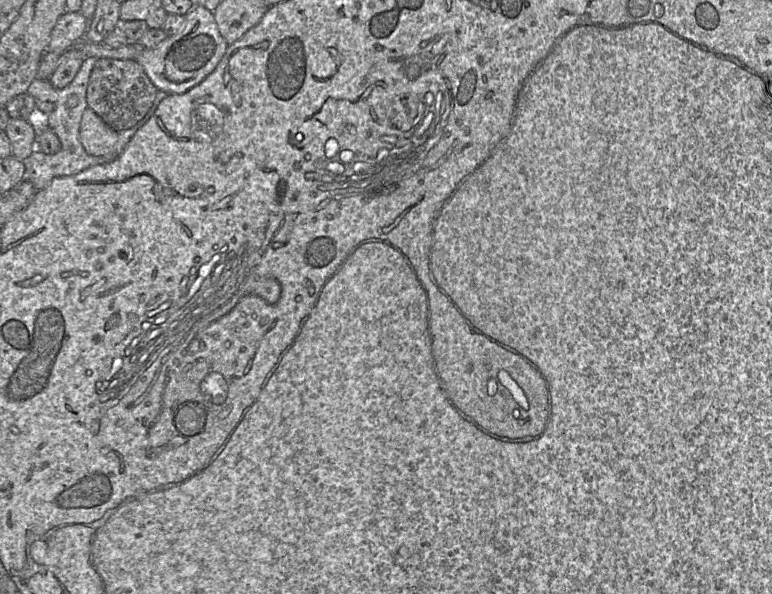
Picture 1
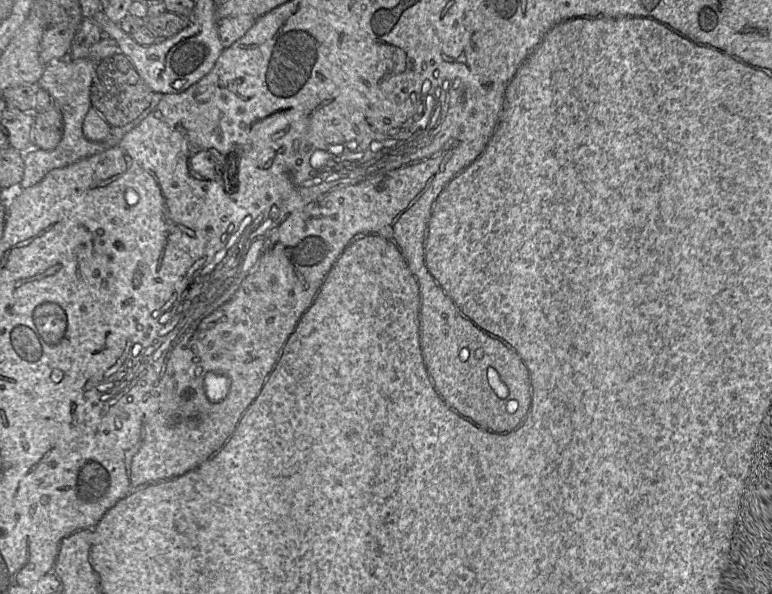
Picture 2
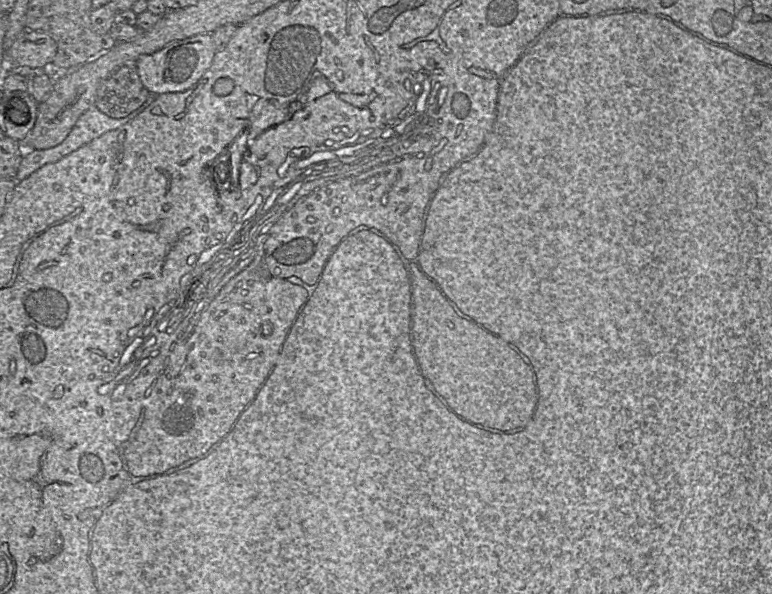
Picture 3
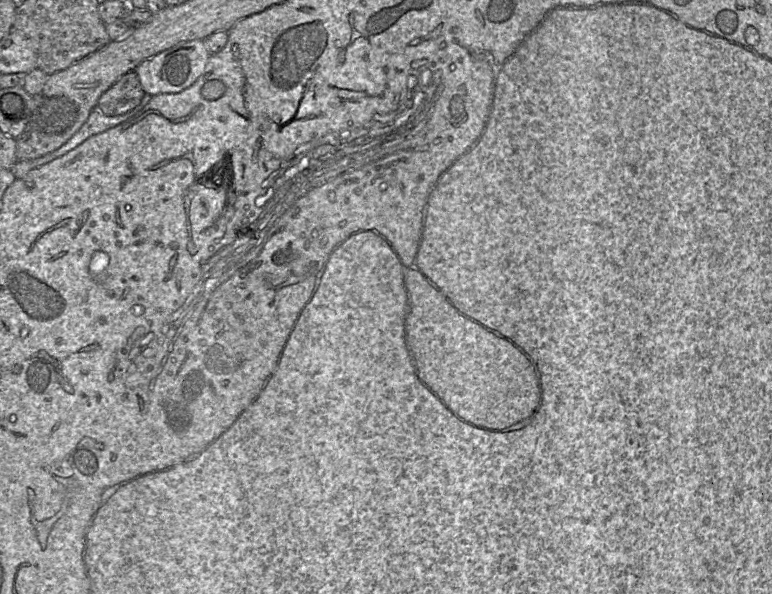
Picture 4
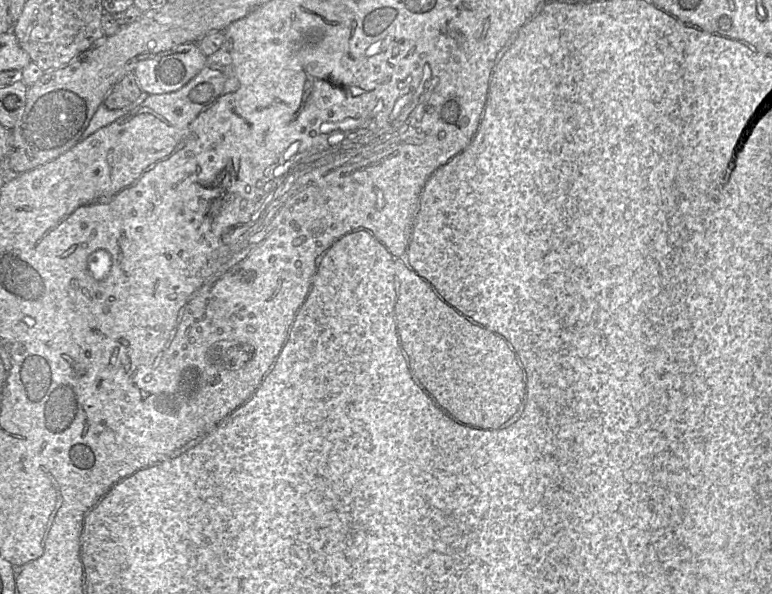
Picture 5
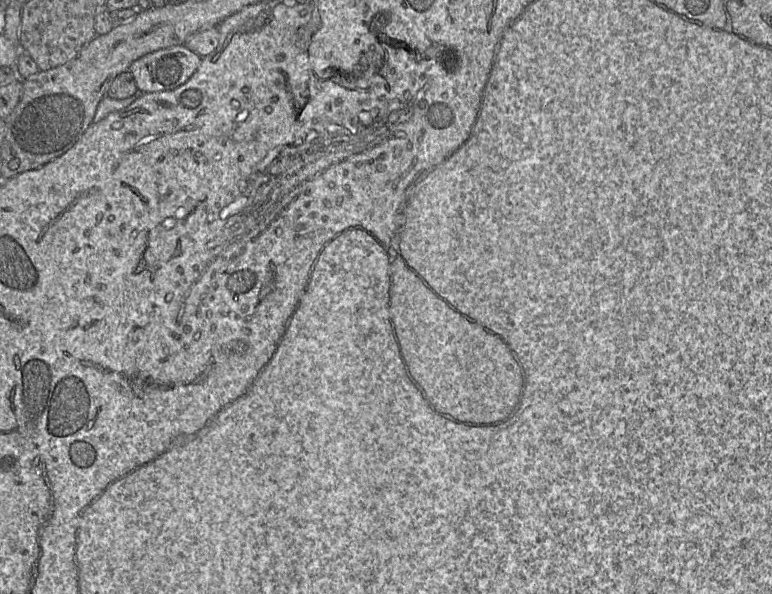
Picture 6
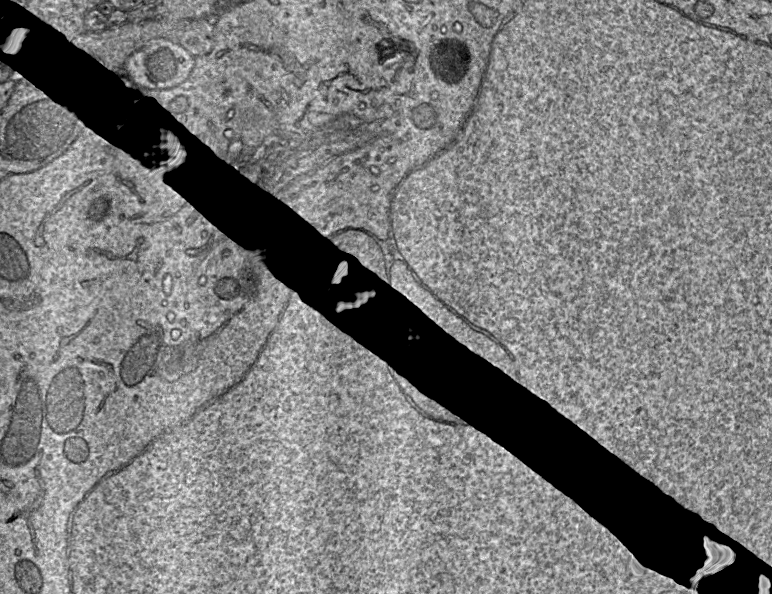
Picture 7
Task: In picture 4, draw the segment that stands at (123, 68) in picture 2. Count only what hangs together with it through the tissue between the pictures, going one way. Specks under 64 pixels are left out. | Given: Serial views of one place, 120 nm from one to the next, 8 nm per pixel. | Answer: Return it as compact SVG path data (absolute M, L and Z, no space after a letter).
M136 71L123 75L98 100L97 106L107 116L118 116L136 108L145 95Z

